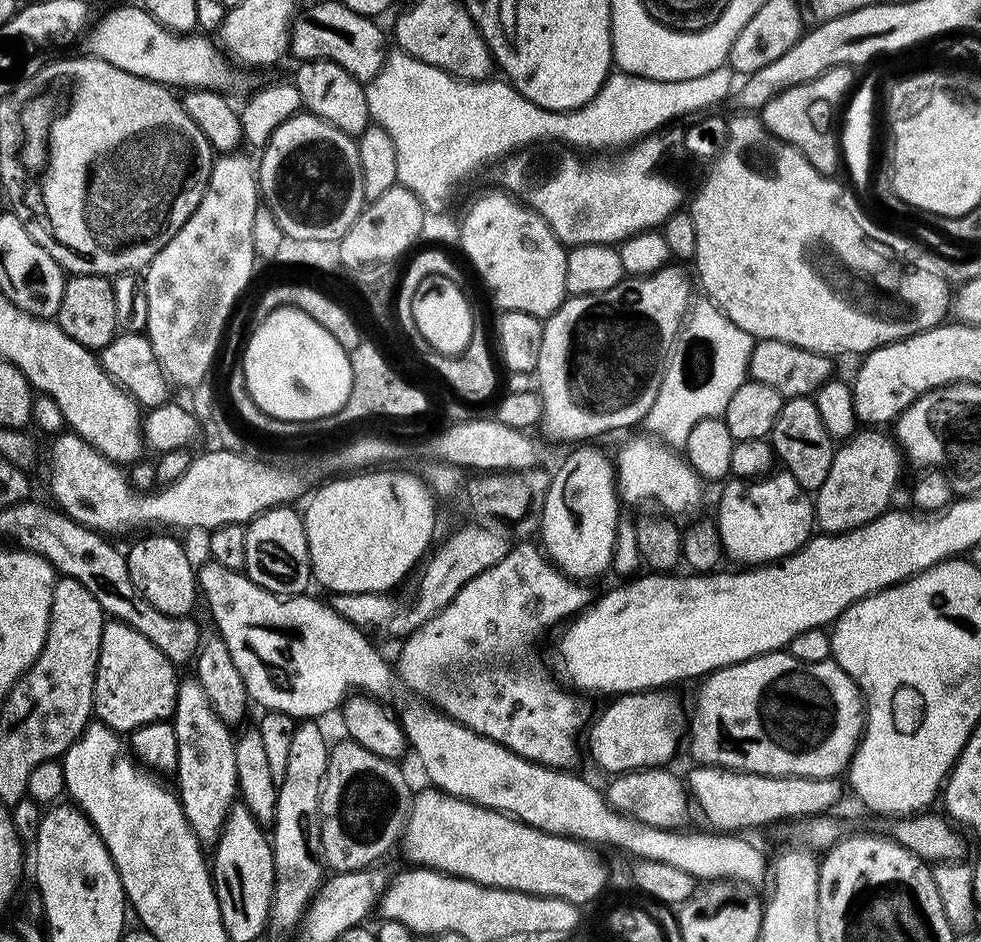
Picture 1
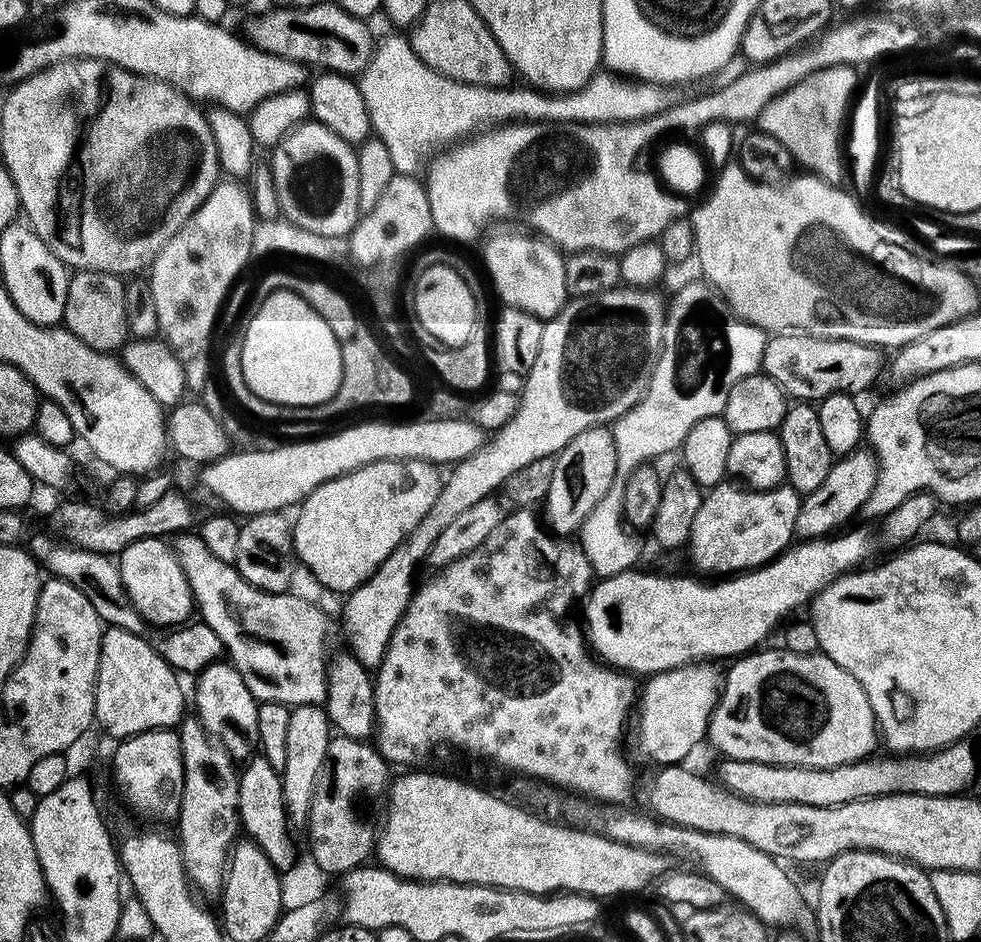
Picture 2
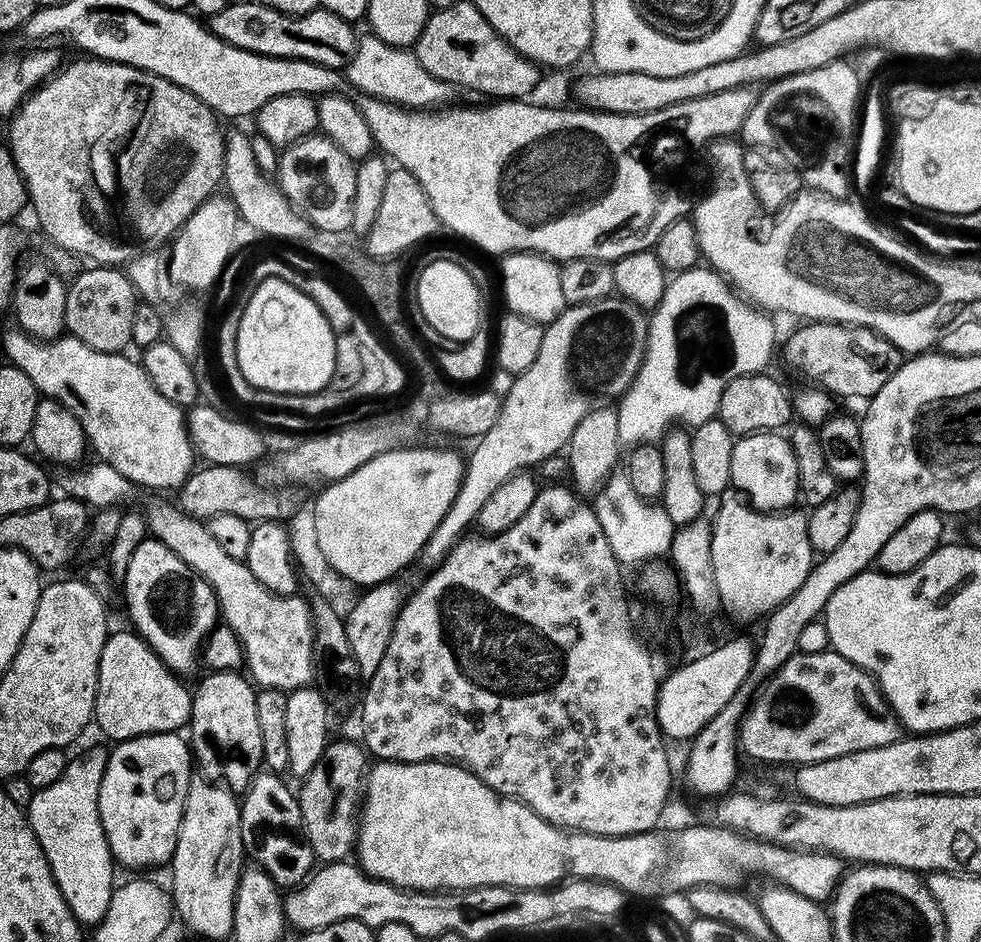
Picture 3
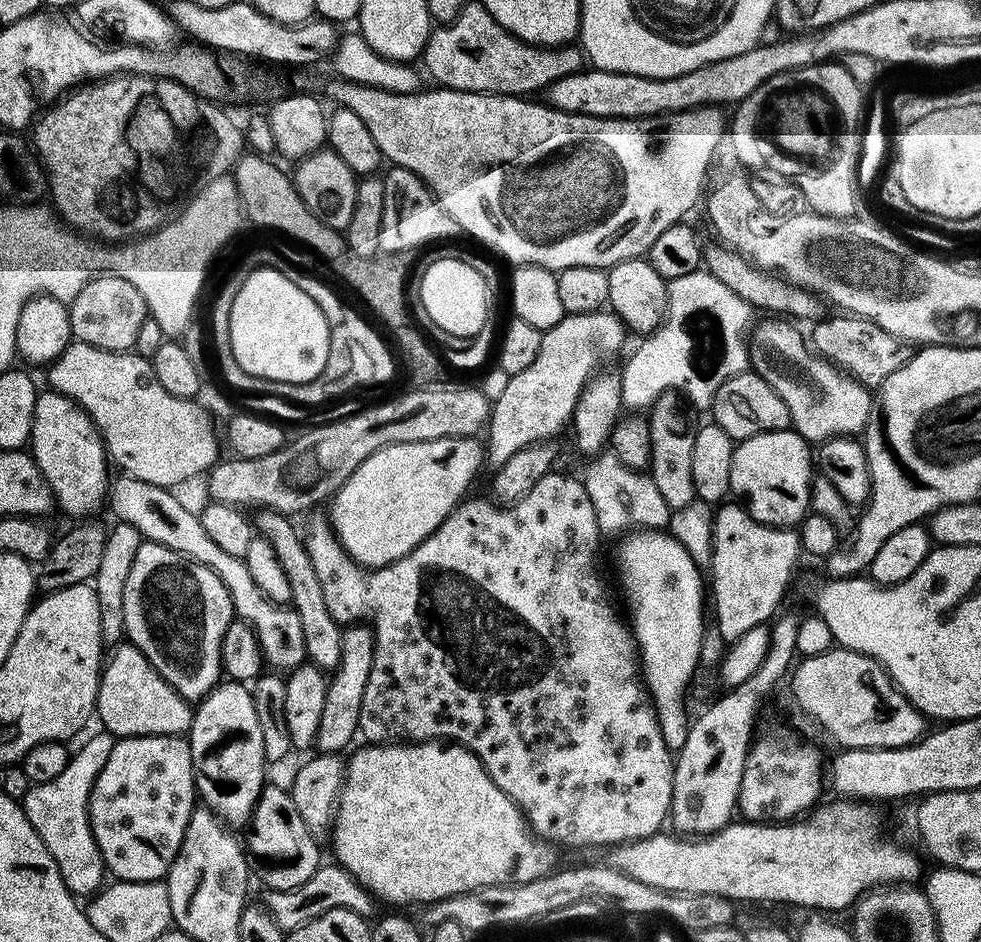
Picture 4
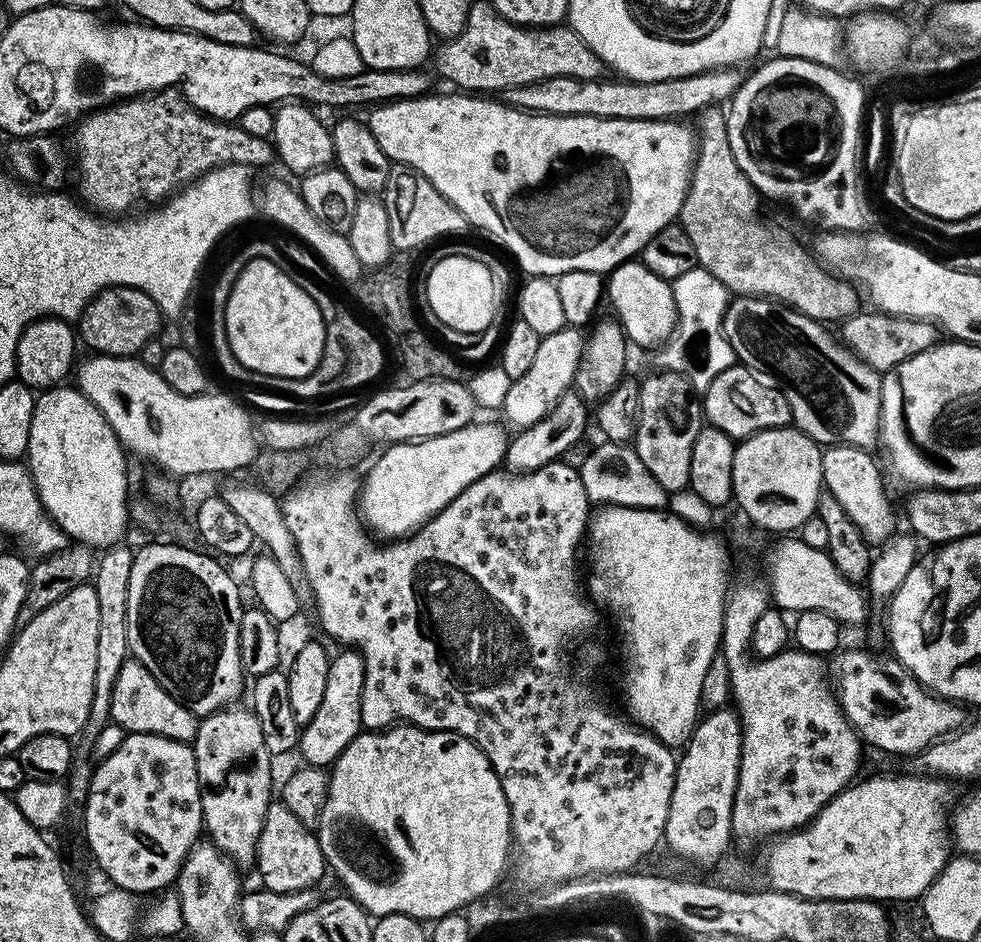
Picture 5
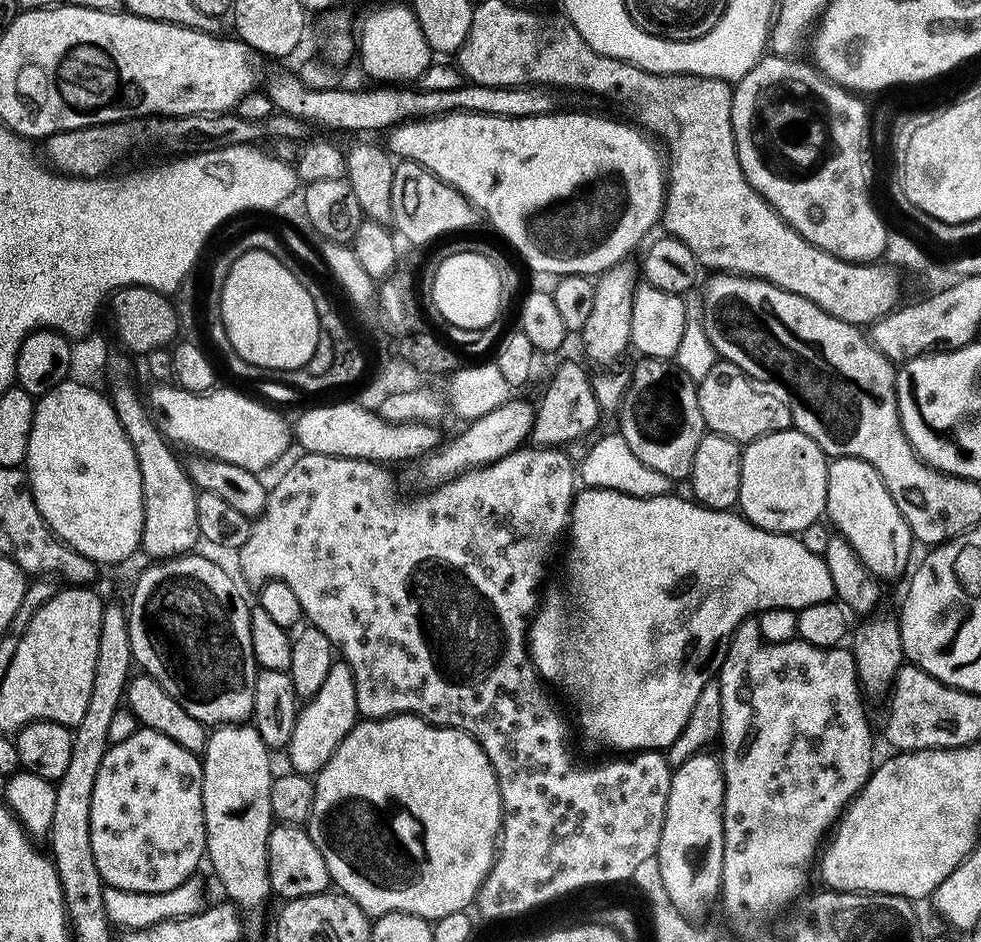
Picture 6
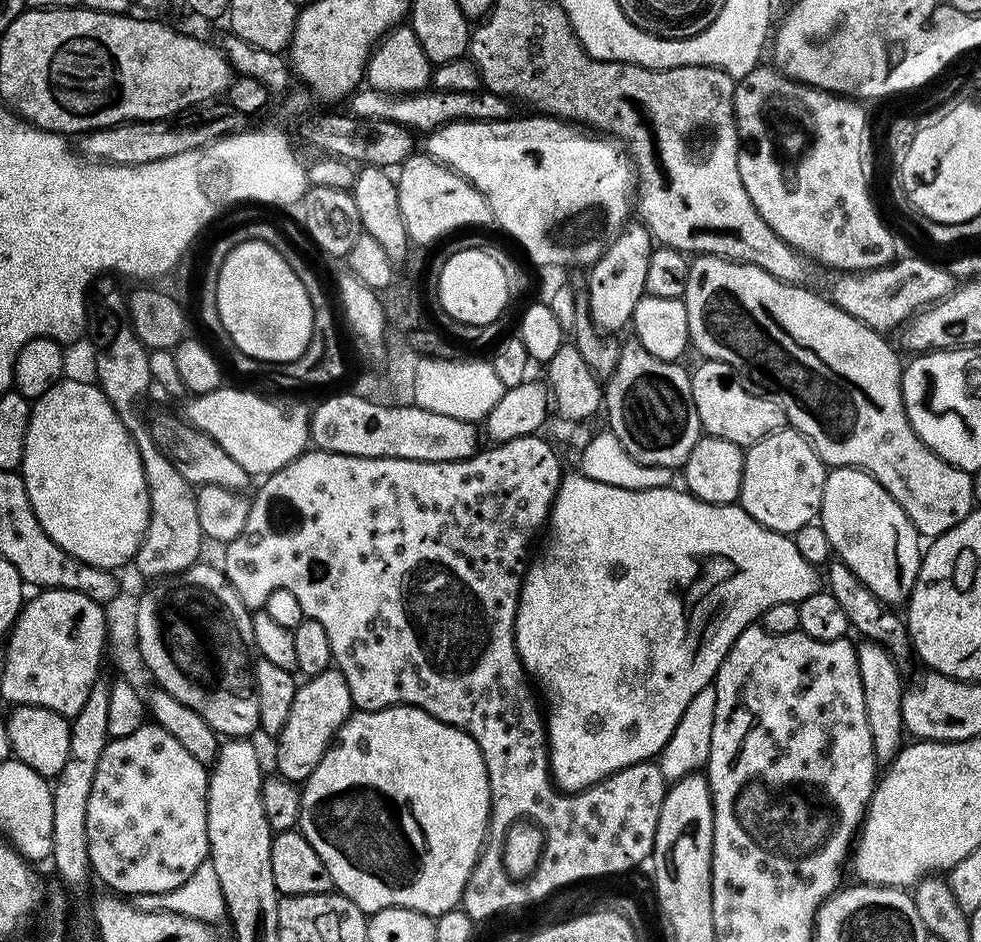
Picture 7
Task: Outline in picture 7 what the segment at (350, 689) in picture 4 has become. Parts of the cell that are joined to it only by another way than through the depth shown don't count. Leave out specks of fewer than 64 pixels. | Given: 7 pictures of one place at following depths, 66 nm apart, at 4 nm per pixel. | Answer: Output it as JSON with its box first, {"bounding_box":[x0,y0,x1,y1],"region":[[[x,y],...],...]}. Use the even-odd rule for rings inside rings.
{"bounding_box":[275,668,354,782],"region":[[[327,668],[322,674],[307,677],[297,687],[294,694],[294,706],[290,706],[290,718],[286,718],[286,726],[282,726],[276,744],[275,771],[285,780],[303,782],[318,766],[324,757],[328,745],[336,739],[336,731],[345,720],[352,715],[354,709],[350,698],[350,686],[346,686],[346,678],[339,668]]]}

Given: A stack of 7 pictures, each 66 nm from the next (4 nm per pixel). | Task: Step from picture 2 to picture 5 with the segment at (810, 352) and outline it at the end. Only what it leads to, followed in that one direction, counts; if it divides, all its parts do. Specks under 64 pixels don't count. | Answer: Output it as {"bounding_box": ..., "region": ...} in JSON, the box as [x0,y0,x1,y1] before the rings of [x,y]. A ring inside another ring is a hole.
{"bounding_box":[838,310,938,373],"region":[[[857,310],[851,318],[843,321],[838,328],[839,339],[846,345],[849,350],[855,354],[859,360],[865,360],[866,363],[878,373],[886,373],[897,368],[902,362],[922,354],[928,348],[936,347],[938,343],[938,329],[935,324],[929,320],[911,320],[905,316],[889,316],[887,312],[879,310]]]}

